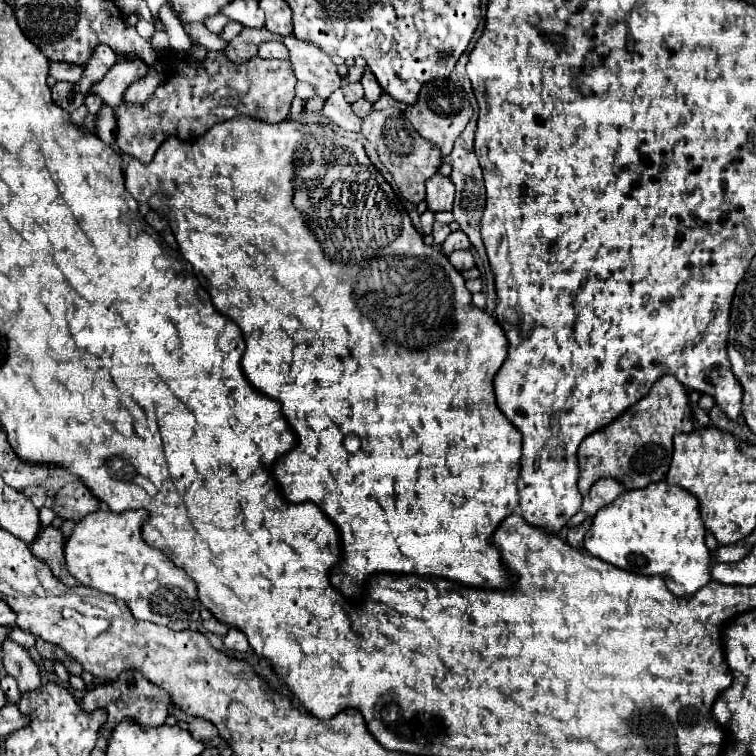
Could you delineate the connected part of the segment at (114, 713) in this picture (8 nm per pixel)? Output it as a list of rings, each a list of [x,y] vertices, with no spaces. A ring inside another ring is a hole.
[[[125,670],[117,680],[95,684],[93,688],[87,690],[87,694],[83,698],[83,710],[95,710],[95,708],[105,708],[107,710],[107,722],[99,730],[99,734],[105,740],[111,734],[109,730],[113,730],[113,726],[117,726],[117,722],[121,722],[123,718],[137,720],[143,726],[161,726],[161,724],[165,724],[171,706],[173,706],[171,696],[163,688],[157,688],[153,682],[149,682],[141,674],[141,670]]]

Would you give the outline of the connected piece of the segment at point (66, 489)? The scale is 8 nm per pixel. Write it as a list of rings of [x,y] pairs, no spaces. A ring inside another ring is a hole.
[[[75,480],[67,486],[63,486],[57,494],[55,494],[55,506],[53,510],[67,518],[67,520],[83,520],[87,514],[99,510],[101,502],[99,498],[81,482],[81,480]]]

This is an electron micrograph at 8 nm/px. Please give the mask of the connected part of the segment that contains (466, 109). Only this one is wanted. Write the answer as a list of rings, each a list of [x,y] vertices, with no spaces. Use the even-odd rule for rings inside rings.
[[[431,80],[423,84],[419,98],[415,104],[407,106],[407,120],[413,124],[413,128],[427,140],[435,142],[441,148],[441,156],[447,156],[453,150],[453,144],[461,130],[467,126],[467,122],[473,116],[473,108],[469,104],[469,98],[465,90],[451,80]]]

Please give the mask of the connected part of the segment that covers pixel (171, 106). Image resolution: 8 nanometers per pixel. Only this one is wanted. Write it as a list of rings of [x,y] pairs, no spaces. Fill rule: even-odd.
[[[209,52],[199,66],[183,58],[165,54],[169,66],[167,80],[143,104],[121,104],[117,108],[117,148],[143,164],[149,164],[167,136],[181,140],[205,134],[213,124],[225,122],[235,116],[251,116],[263,122],[281,122],[289,114],[295,98],[295,74],[289,60],[261,60],[251,58],[243,64],[229,62],[223,52]]]

